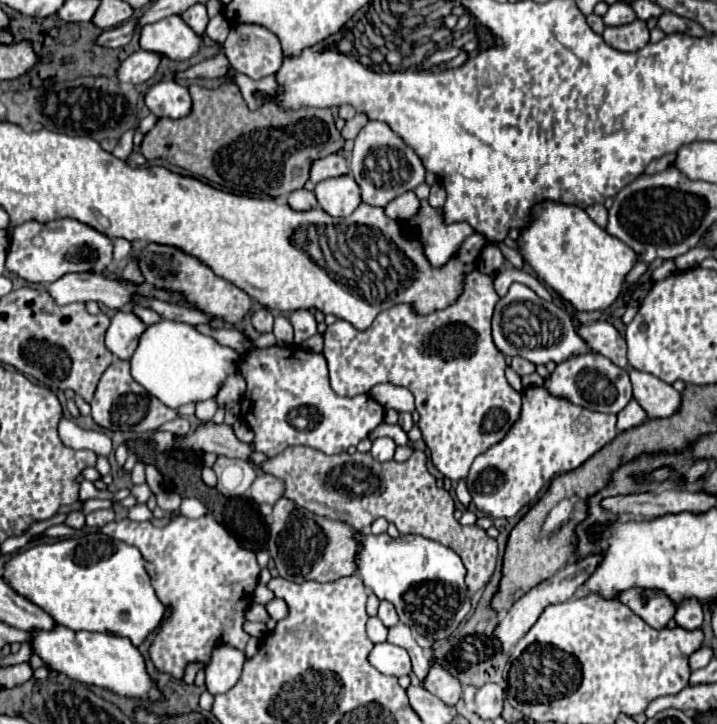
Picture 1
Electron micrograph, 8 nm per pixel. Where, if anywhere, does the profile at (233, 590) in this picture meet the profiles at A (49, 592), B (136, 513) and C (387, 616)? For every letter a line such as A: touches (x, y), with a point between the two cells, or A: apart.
A: touches (127, 544)
B: touches (138, 520)
C: apart

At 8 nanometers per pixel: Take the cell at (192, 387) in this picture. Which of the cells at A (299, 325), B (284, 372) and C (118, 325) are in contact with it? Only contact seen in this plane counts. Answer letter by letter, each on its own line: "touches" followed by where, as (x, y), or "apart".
A: apart
B: touches (238, 363)
C: touches (137, 342)

